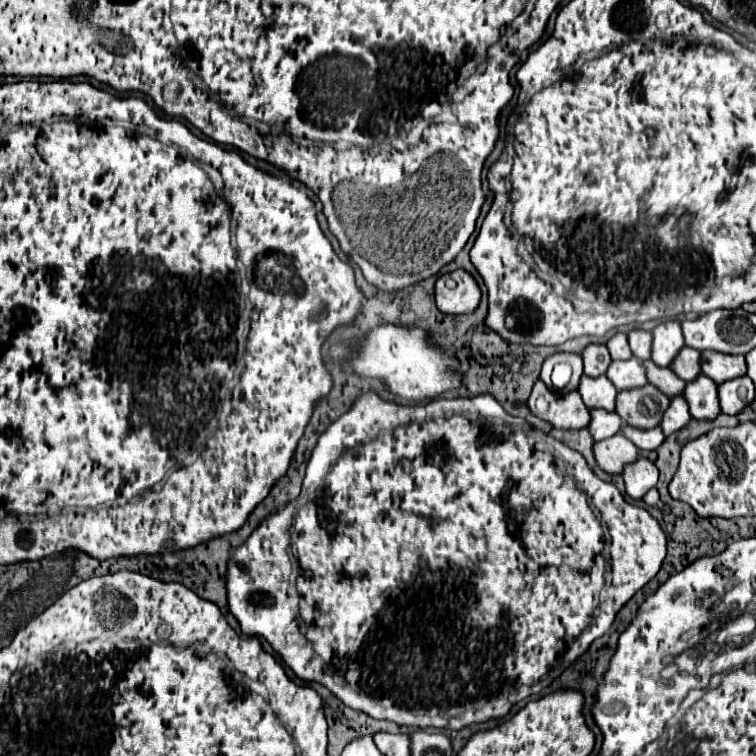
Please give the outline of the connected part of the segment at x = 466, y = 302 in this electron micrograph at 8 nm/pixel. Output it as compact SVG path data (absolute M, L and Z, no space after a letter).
M454 270L450 276L456 280L454 290L446 290L444 280L446 276L440 276L436 282L436 306L444 314L468 314L476 310L480 302L480 288L476 280L466 270Z

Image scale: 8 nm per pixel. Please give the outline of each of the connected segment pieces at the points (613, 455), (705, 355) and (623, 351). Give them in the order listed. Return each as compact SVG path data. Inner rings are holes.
M614 434L604 442L594 442L594 458L598 466L608 474L620 474L622 466L634 462L638 456L638 448L624 436Z
M712 350L702 352L702 374L712 378L716 384L744 376L746 362L744 356L736 354L716 354Z
M618 332L614 334L610 340L608 340L608 350L610 350L610 356L612 360L628 360L632 358L632 350L628 346L628 338L624 332Z

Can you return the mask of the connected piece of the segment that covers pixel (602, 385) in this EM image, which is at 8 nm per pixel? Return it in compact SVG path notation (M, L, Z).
M606 376L600 378L580 378L578 392L588 408L604 408L604 410L614 410L614 398L616 398L616 388Z

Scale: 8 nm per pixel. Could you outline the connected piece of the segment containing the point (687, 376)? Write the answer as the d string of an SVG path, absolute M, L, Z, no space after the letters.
M684 346L680 350L680 354L672 360L672 372L682 378L684 382L690 382L694 380L698 374L700 374L700 352L698 350L692 350L688 346Z

